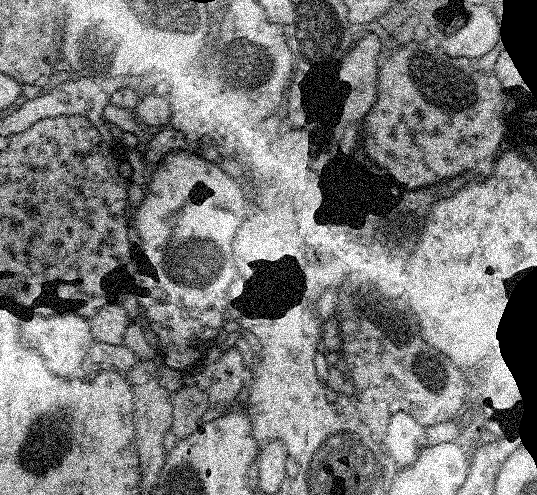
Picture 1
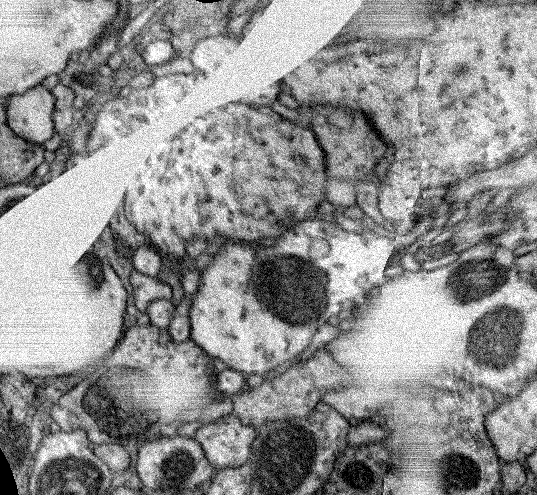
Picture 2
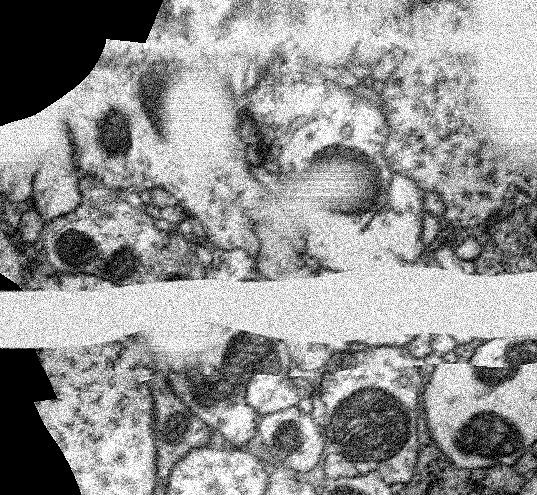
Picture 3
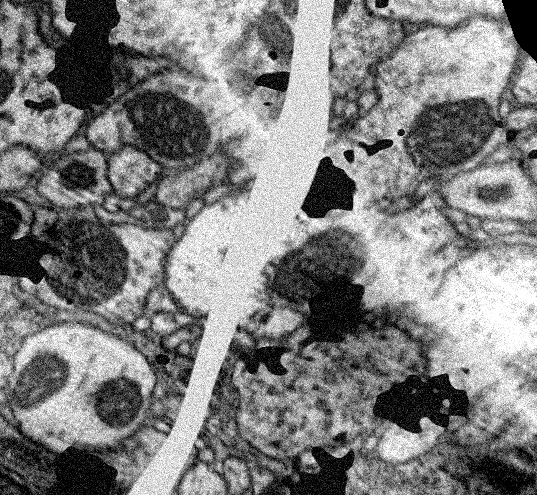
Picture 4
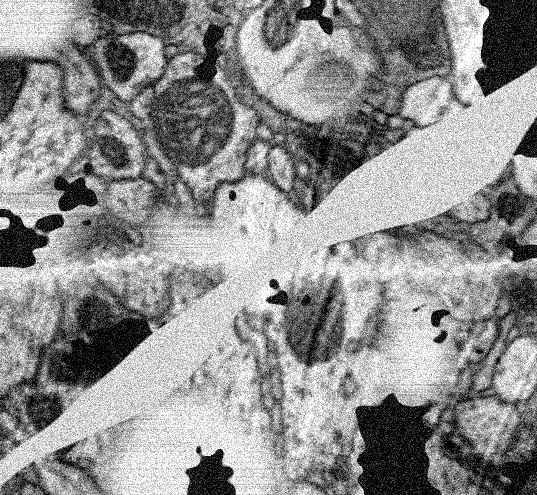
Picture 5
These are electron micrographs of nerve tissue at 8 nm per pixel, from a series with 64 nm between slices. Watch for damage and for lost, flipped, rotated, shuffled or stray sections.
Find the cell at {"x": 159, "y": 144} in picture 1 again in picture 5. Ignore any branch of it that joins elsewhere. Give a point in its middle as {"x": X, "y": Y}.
{"x": 257, "y": 161}

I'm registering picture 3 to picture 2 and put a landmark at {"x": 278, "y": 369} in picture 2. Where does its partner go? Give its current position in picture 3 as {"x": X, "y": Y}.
{"x": 304, "y": 250}

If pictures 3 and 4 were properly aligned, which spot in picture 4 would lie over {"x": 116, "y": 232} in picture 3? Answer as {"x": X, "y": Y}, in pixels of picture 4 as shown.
{"x": 339, "y": 47}

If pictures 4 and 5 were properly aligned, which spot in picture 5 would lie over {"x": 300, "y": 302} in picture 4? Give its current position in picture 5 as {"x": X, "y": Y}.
{"x": 340, "y": 286}

